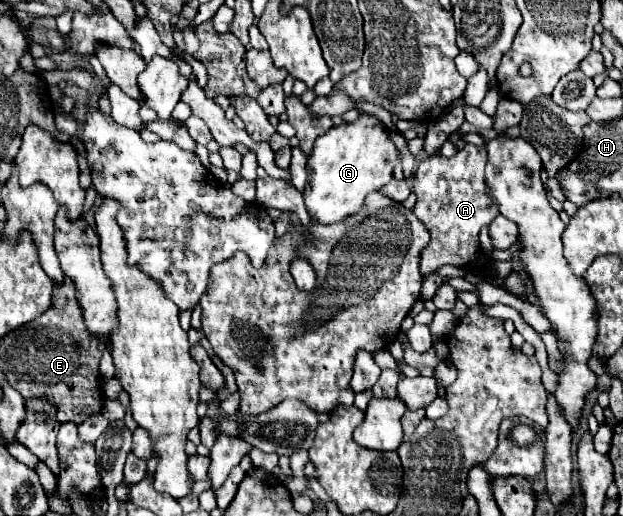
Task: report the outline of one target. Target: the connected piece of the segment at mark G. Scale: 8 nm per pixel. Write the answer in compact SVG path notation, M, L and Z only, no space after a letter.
M365 115L353 123L331 127L315 141L315 147L307 159L309 177L303 199L311 221L331 225L355 215L371 191L379 191L391 181L397 161L397 147L389 139L389 133L379 119Z

